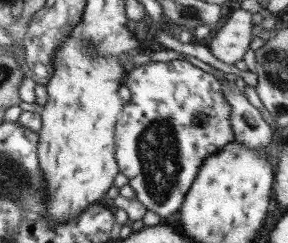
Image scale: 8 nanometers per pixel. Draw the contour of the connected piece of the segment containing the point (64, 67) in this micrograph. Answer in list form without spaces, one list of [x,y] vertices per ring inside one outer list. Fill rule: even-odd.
[[[83,22],[68,35],[55,56],[56,70],[46,86],[48,103],[41,112],[43,127],[39,132],[40,168],[45,176],[49,198],[47,214],[53,222],[69,222],[83,213],[88,206],[103,202],[106,192],[114,184],[114,178],[121,172],[116,156],[116,127],[126,102],[120,98],[118,90],[125,84],[129,72],[123,61],[122,56],[101,56],[95,48],[83,42]]]

